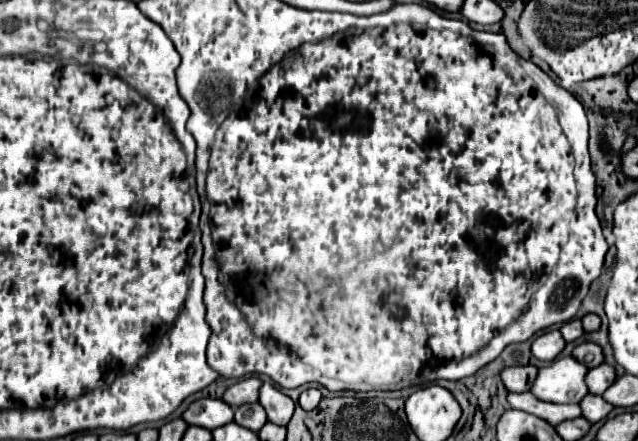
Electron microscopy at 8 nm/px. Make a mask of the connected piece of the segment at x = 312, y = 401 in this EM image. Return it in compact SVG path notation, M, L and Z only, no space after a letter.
M307 389L307 391L303 391L301 397L299 397L299 405L301 405L305 411L315 409L315 407L319 405L319 401L321 401L321 393L319 393L317 389Z

